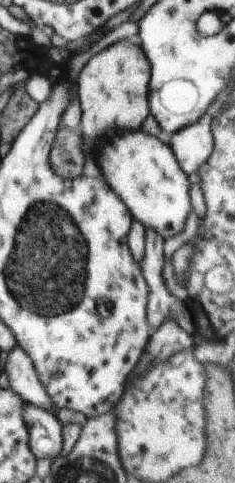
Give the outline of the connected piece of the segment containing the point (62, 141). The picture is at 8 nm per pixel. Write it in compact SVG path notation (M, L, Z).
M59 128L50 150L50 167L67 180L79 178L85 166L81 137L73 129Z

